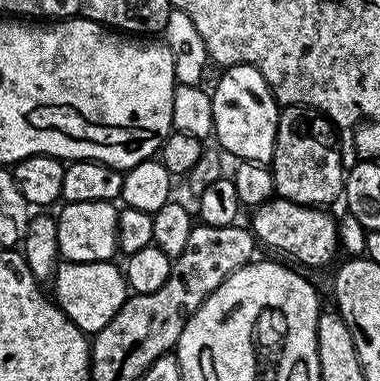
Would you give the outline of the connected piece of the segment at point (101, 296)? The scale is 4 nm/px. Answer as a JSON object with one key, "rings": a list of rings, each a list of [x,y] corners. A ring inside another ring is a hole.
{"rings":[[[62,260],[53,271],[52,285],[55,304],[66,313],[71,323],[75,323],[75,327],[79,327],[87,335],[98,333],[103,327],[107,327],[107,323],[115,319],[115,311],[123,307],[127,296],[122,266],[113,261],[75,263]]]}

